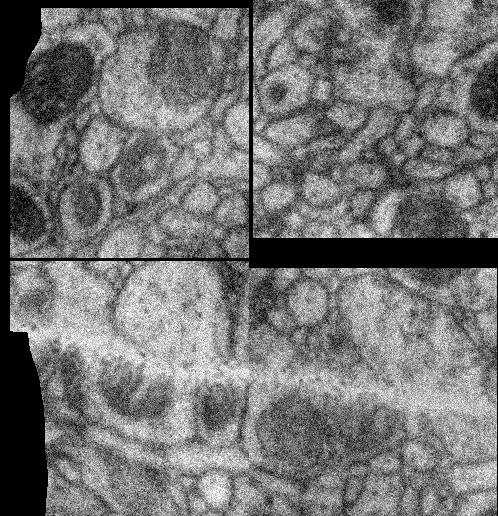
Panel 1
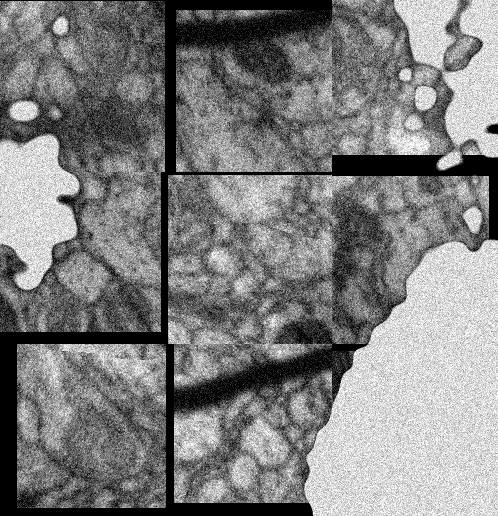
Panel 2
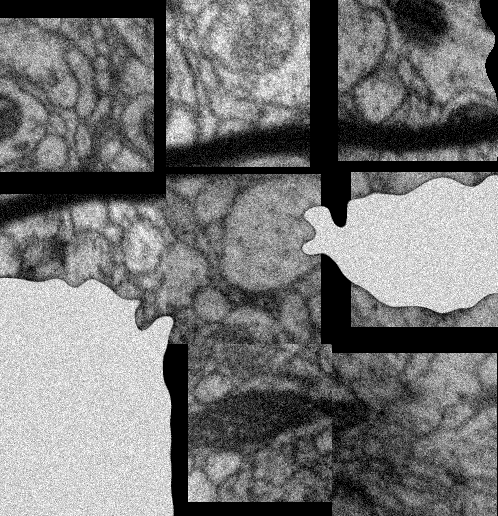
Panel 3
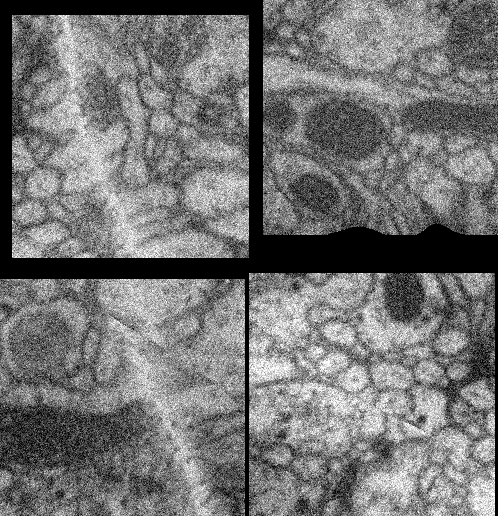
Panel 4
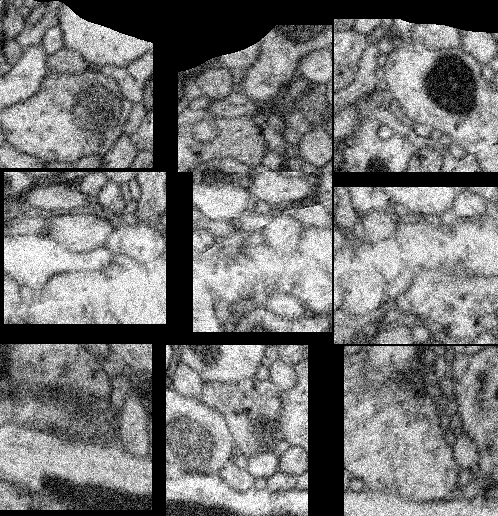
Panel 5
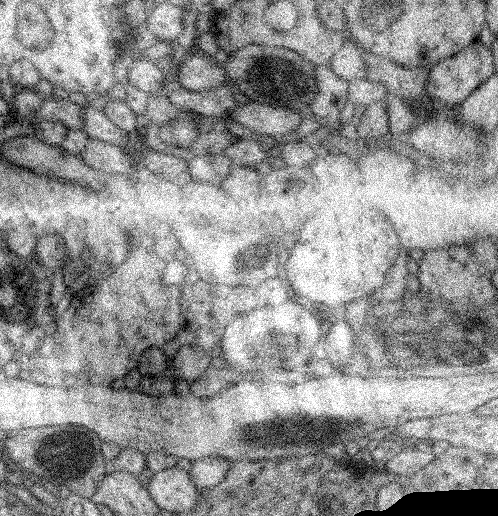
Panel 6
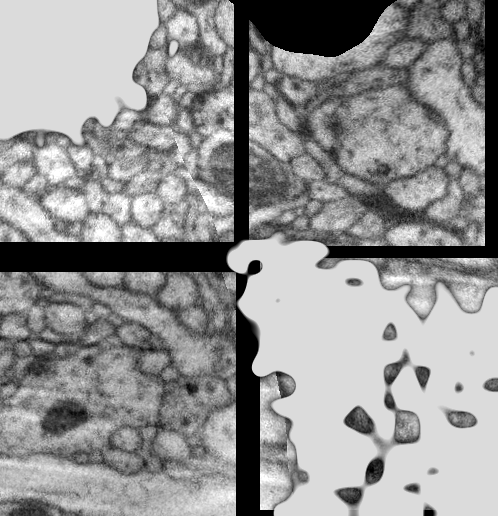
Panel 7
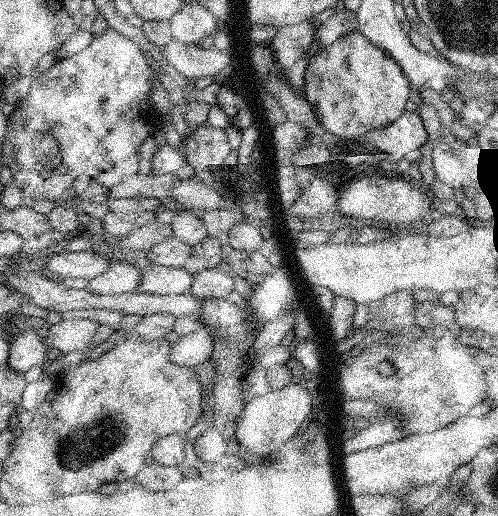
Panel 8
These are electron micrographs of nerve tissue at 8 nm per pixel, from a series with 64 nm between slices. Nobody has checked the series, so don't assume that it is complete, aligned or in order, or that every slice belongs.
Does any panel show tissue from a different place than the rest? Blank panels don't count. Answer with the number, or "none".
none

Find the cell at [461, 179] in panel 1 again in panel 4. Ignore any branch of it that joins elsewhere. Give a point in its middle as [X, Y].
[395, 403]

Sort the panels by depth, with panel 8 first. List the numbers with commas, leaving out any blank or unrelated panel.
8, 7, 6, 5, 4, 3, 2, 1

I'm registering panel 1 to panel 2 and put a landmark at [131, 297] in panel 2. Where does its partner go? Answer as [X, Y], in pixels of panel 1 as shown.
[150, 146]

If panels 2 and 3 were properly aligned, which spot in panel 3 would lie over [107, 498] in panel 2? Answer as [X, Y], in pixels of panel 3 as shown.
[389, 481]

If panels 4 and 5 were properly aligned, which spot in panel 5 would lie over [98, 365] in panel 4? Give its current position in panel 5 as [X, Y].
[142, 448]

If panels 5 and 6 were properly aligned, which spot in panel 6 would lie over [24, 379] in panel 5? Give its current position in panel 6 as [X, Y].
[455, 344]

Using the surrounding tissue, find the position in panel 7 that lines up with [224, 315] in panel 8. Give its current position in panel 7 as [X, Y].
[186, 324]

